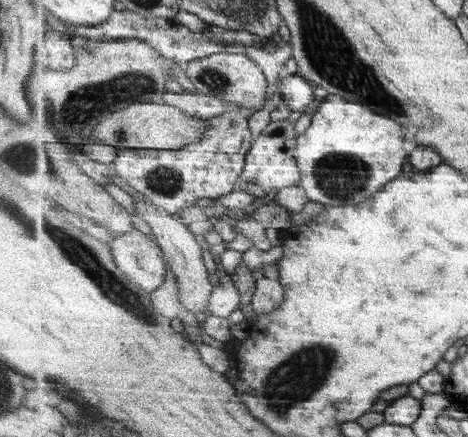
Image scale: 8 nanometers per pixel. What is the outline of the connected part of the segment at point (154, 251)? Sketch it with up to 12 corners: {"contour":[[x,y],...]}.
{"contour":[[133,229],[110,247],[117,267],[151,294],[165,282],[157,239]]}

